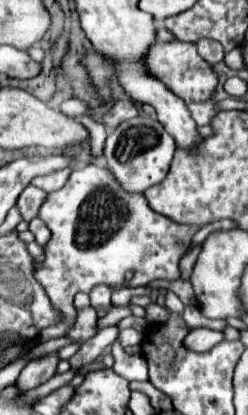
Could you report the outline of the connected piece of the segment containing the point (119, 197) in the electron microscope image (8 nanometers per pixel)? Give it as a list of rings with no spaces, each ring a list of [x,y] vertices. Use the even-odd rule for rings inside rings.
[[[95,163],[73,169],[67,183],[59,191],[47,193],[37,217],[51,229],[51,239],[43,247],[43,261],[41,263],[33,261],[33,277],[47,291],[51,303],[55,307],[61,307],[61,311],[65,311],[65,321],[67,321],[59,323],[57,327],[49,327],[49,331],[41,331],[41,341],[67,335],[67,331],[73,327],[77,319],[73,297],[79,291],[89,293],[95,285],[109,285],[111,289],[121,289],[125,285],[129,287],[147,285],[157,279],[179,279],[179,259],[189,247],[193,235],[197,233],[197,227],[179,227],[173,225],[171,219],[157,215],[145,203],[143,195],[129,195],[127,191],[121,191],[113,175],[109,175],[109,169],[99,167]],[[129,269],[135,271],[135,277],[131,281],[125,281],[125,273]]]

